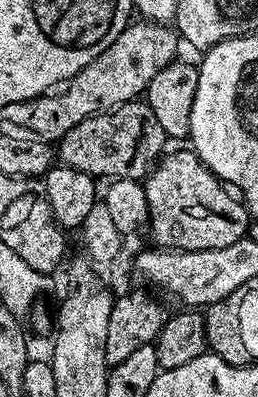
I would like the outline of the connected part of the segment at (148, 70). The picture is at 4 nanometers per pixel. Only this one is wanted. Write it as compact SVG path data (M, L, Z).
M130 23L123 34L119 34L119 38L115 38L115 42L111 42L111 46L107 46L99 58L95 58L95 62L87 62L87 66L83 66L83 70L79 70L79 74L71 77L60 90L36 96L31 102L33 117L27 120L27 127L44 140L60 142L71 126L79 126L79 122L88 116L109 112L128 100L138 99L155 74L179 56L179 36L169 24L140 23Z

